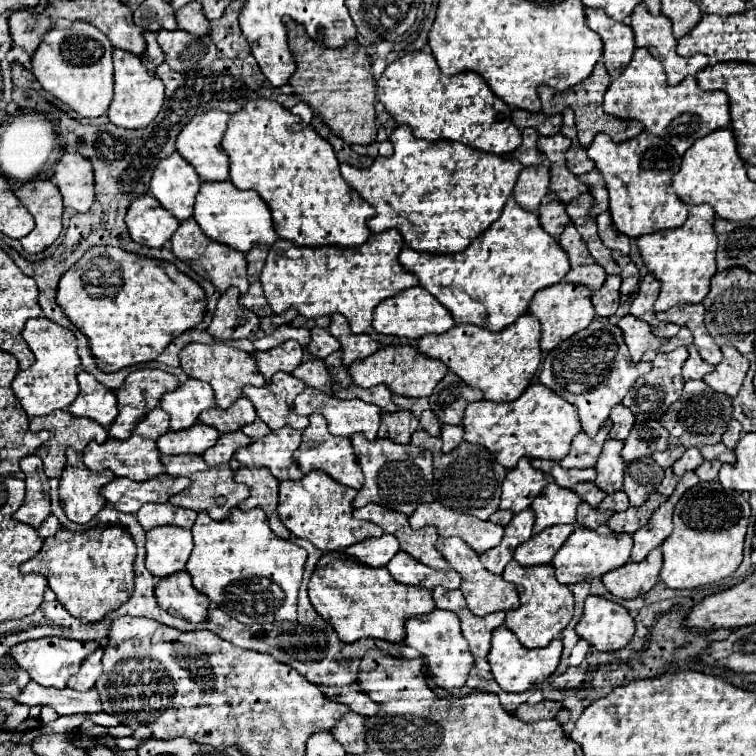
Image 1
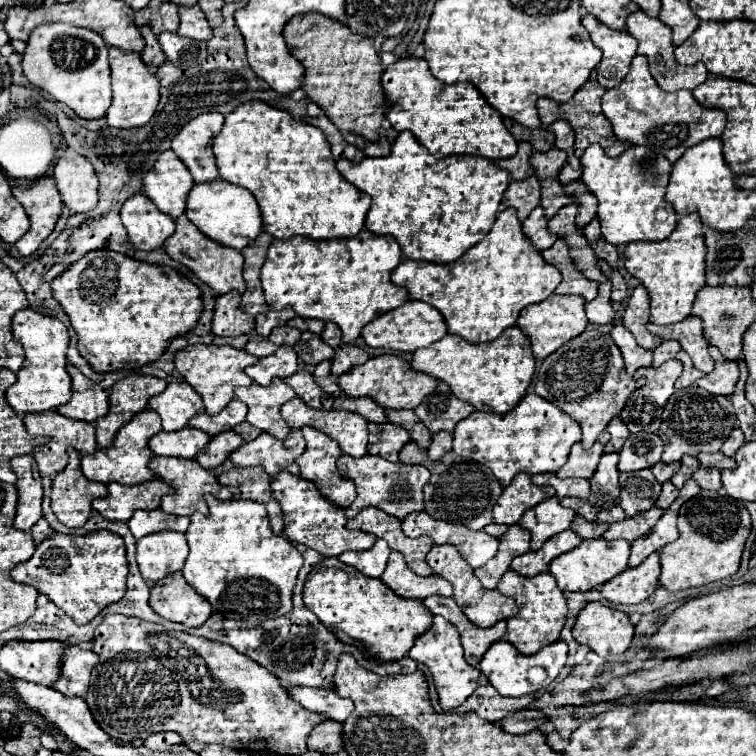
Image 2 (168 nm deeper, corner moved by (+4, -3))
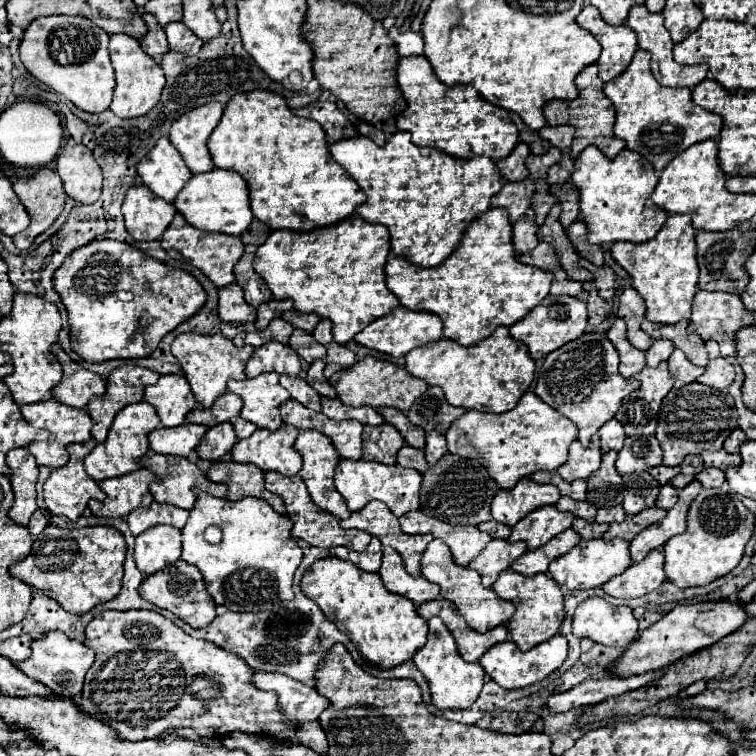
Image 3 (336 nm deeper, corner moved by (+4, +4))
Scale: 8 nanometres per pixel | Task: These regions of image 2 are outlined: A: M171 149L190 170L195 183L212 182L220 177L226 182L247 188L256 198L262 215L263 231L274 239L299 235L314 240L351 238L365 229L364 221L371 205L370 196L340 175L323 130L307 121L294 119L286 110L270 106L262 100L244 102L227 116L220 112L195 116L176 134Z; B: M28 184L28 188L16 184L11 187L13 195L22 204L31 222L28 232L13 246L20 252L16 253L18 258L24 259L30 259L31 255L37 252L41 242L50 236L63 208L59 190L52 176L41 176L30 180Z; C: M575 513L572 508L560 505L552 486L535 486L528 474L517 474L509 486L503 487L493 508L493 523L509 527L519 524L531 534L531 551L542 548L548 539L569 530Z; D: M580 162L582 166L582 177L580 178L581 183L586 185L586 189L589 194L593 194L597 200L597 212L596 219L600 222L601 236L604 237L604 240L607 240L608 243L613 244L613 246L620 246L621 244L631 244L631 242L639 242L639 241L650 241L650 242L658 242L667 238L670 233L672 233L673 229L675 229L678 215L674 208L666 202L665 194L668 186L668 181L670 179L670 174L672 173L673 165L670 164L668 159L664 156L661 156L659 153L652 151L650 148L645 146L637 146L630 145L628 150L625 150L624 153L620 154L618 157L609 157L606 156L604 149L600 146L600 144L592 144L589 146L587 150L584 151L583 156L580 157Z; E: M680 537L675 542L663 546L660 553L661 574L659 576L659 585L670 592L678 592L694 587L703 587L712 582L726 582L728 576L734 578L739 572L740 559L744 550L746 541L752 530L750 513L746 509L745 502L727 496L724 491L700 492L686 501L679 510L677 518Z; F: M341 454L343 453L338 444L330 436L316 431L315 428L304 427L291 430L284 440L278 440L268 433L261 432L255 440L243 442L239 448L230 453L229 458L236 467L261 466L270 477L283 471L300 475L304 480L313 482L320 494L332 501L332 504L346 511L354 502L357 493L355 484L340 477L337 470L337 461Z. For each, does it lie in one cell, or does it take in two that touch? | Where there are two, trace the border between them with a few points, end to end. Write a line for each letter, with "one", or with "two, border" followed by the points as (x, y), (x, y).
A: two, border (225, 116), (221, 128), (211, 140), (211, 150), (219, 176)
B: one
C: two, border (554, 497), (544, 499), (530, 507), (521, 516), (519, 523)
D: one
E: one
F: two, border (301, 429), (305, 447), (295, 460), (299, 474)

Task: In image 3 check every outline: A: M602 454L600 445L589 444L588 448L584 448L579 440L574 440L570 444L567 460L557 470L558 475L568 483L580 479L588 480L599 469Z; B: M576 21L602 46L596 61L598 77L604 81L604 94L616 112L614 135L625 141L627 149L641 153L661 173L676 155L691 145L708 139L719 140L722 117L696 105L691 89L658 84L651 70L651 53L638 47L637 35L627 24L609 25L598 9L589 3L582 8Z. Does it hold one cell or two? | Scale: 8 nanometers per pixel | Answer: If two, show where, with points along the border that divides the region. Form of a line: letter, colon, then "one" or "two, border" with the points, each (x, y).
A: one
B: two, border (638, 47), (625, 69), (604, 83)

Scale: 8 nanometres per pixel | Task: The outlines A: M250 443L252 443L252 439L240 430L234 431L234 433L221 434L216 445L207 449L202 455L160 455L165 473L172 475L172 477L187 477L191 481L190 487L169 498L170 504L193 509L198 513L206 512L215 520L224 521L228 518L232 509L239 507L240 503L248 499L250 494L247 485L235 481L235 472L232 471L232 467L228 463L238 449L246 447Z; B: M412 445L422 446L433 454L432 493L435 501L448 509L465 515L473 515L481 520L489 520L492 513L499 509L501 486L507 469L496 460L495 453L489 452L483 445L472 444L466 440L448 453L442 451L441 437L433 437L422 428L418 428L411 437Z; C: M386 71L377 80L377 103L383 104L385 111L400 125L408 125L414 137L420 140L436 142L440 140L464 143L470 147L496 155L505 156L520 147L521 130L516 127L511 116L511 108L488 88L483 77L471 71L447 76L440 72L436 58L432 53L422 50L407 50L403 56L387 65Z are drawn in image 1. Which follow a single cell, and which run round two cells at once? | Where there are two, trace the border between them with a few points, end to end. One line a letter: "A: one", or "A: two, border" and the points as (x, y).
A: two, border (202, 455), (201, 457), (209, 465), (217, 465), (222, 462), (227, 463)
B: one
C: one

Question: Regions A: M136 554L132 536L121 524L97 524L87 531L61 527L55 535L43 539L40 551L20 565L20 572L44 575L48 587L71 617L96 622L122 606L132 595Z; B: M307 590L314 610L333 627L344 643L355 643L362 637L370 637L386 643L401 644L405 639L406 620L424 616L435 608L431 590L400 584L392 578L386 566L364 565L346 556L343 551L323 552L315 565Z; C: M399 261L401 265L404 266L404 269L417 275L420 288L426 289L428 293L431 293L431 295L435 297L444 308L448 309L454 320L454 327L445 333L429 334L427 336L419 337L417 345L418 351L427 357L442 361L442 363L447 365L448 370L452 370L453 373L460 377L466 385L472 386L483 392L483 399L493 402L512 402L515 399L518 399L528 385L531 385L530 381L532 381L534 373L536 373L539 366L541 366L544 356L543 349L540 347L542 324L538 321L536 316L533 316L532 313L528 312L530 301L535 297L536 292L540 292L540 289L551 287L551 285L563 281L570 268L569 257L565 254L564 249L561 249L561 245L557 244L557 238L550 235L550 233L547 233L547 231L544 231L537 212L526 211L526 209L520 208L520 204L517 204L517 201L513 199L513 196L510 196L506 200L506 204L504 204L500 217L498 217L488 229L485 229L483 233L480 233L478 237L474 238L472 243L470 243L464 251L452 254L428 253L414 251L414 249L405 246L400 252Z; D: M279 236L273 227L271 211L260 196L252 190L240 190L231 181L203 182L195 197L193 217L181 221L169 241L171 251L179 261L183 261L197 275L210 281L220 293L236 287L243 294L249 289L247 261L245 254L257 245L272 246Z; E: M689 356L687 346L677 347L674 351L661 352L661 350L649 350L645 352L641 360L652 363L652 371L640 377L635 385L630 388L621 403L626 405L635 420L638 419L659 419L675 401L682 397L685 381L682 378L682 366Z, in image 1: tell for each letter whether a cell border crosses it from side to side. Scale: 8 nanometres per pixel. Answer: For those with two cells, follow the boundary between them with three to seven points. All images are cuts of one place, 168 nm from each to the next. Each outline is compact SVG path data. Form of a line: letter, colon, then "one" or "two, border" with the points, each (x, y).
A: one
B: one
C: two, border (527, 312), (518, 316), (510, 324), (495, 331), (477, 324), (454, 324)
D: two, border (193, 215), (193, 218), (207, 236), (227, 244), (244, 254)
E: one

